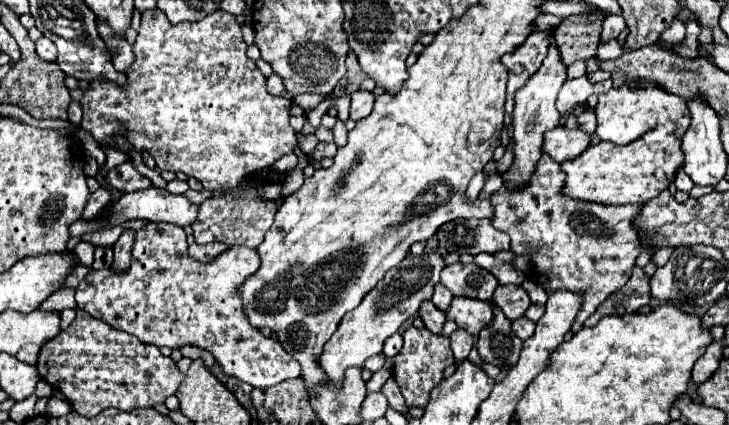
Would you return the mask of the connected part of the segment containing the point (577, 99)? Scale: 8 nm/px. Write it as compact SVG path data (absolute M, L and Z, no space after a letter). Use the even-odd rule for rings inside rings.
M587 75L577 77L577 79L567 79L557 97L559 113L567 113L577 103L585 103L591 93L593 93L593 83L589 81Z

